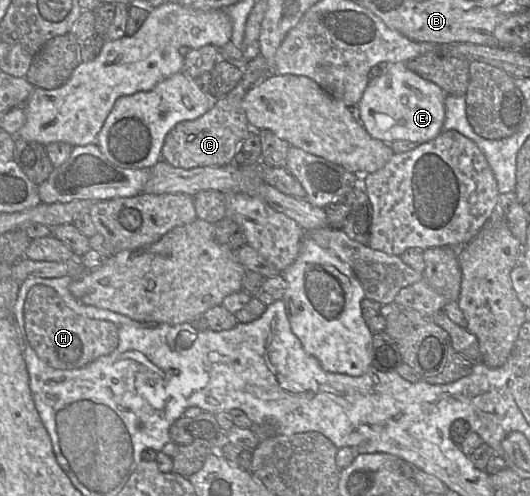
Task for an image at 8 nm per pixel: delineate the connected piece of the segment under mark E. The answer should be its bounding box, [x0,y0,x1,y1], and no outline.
[357,62,446,145]

